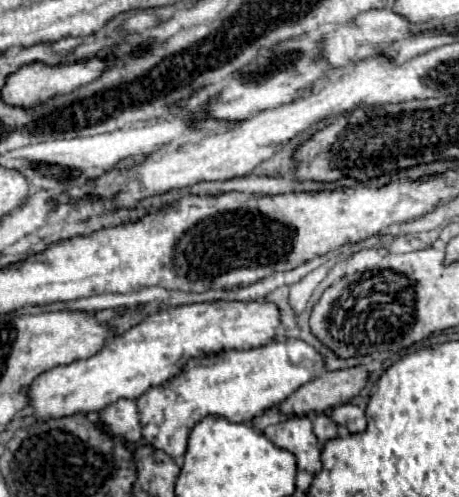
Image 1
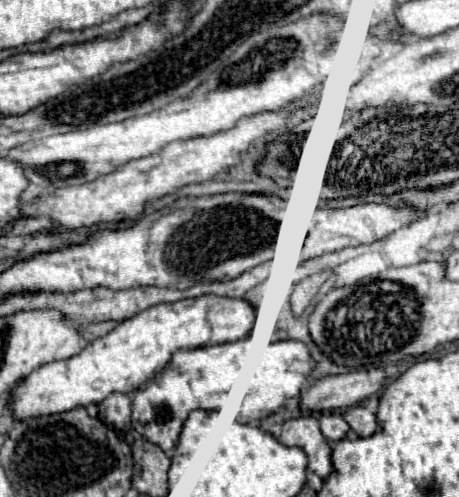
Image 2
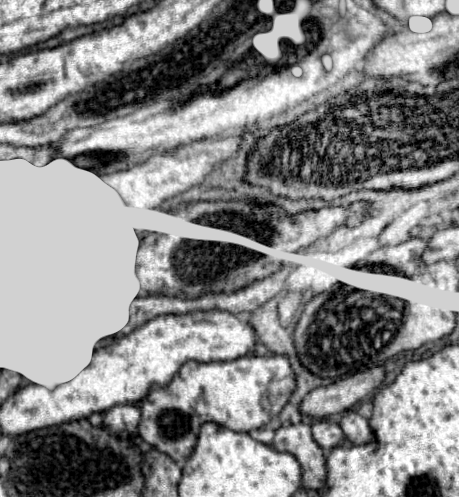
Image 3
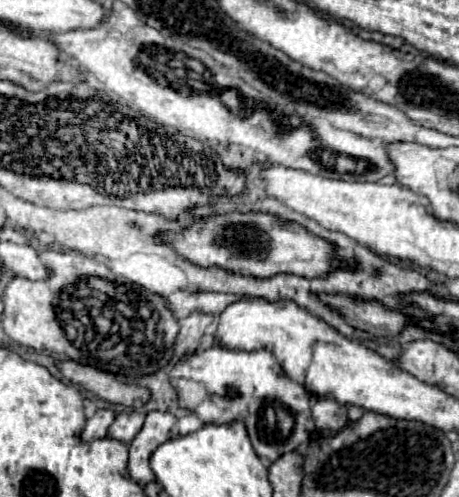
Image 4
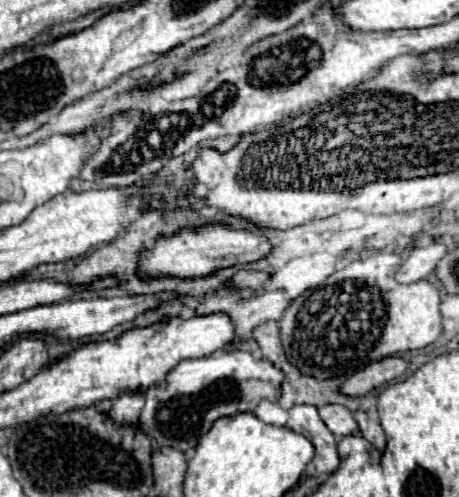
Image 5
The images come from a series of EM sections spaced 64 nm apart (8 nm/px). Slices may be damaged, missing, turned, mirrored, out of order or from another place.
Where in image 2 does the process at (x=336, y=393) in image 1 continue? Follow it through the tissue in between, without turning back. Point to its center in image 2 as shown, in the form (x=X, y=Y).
(x=337, y=392)

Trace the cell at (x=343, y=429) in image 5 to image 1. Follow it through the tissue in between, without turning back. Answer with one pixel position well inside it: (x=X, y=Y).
(x=324, y=430)

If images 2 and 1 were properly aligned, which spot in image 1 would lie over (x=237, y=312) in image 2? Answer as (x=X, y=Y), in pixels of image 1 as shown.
(x=249, y=321)

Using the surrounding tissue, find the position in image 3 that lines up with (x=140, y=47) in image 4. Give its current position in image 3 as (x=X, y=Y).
(x=322, y=24)

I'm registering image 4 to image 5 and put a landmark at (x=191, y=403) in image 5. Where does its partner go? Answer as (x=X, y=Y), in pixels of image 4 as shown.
(x=262, y=404)

